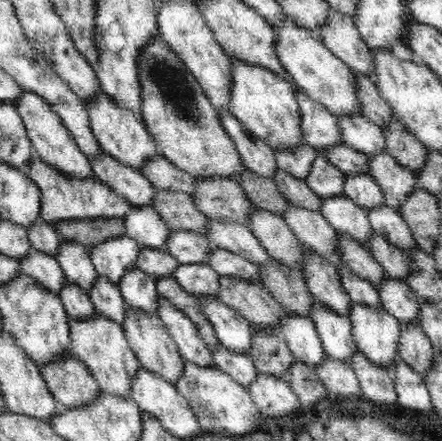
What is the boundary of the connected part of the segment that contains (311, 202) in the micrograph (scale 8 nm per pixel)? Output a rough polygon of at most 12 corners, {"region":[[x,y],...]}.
{"region":[[281,168],[272,176],[290,204],[319,212],[323,198]]}

